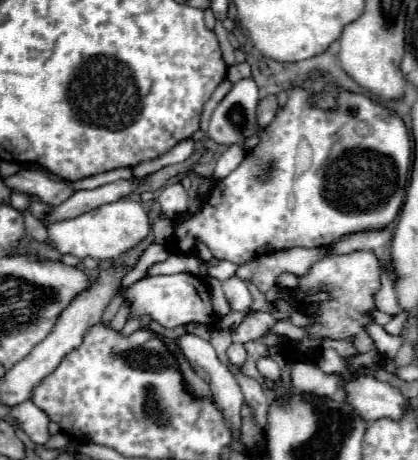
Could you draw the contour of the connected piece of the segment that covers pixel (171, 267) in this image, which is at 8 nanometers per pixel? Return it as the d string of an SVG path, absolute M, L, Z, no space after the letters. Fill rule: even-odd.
M173 253L167 261L155 263L147 269L147 275L169 275L169 273L191 273L199 275L199 261L193 253Z

